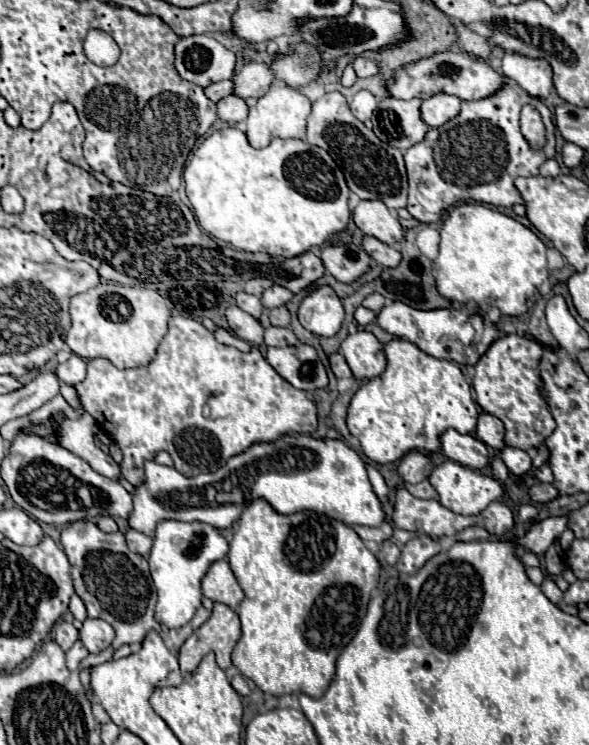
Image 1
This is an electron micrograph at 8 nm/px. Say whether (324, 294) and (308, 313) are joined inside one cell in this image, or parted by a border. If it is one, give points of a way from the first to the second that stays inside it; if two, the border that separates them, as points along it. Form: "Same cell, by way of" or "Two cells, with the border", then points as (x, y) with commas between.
Same cell, by way of (310, 303)

